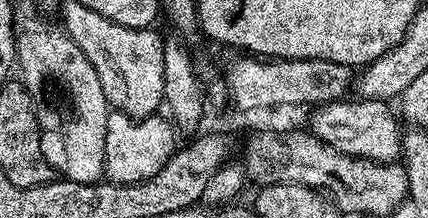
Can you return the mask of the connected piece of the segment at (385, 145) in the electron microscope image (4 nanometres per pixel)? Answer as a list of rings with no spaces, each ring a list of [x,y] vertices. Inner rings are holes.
[[[361,99],[357,103],[334,101],[318,106],[312,130],[327,145],[353,158],[377,162],[394,162],[401,153],[402,128],[397,128],[398,116],[388,102],[379,99]]]

